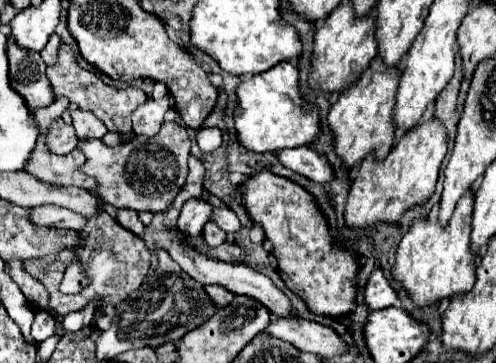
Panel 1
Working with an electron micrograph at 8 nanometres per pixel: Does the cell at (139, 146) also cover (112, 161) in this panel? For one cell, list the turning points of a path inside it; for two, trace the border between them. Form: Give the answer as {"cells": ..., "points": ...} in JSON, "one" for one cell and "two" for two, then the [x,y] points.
{"cells":"one","points":[[126,150]]}

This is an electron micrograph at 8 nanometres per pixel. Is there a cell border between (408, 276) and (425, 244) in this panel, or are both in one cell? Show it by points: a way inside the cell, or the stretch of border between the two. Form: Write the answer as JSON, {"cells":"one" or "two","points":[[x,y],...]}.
{"cells":"one","points":[[409,276]]}

